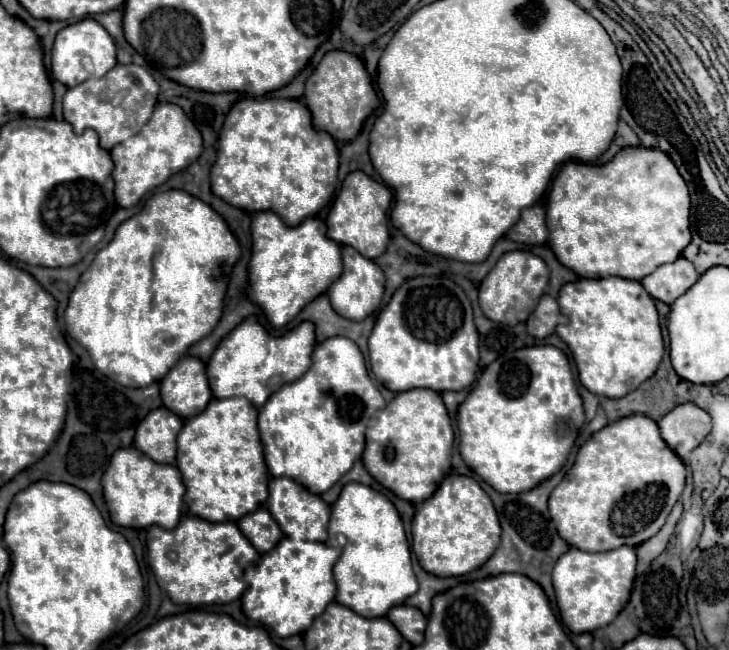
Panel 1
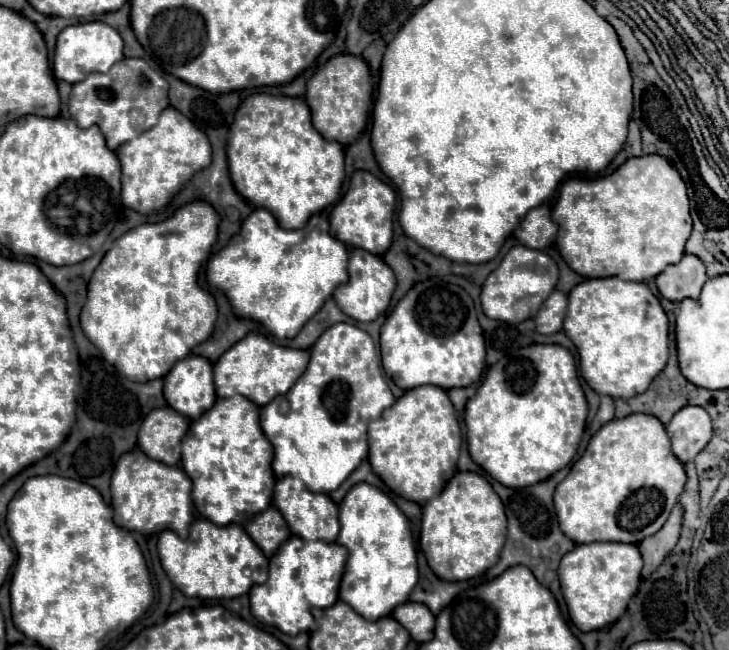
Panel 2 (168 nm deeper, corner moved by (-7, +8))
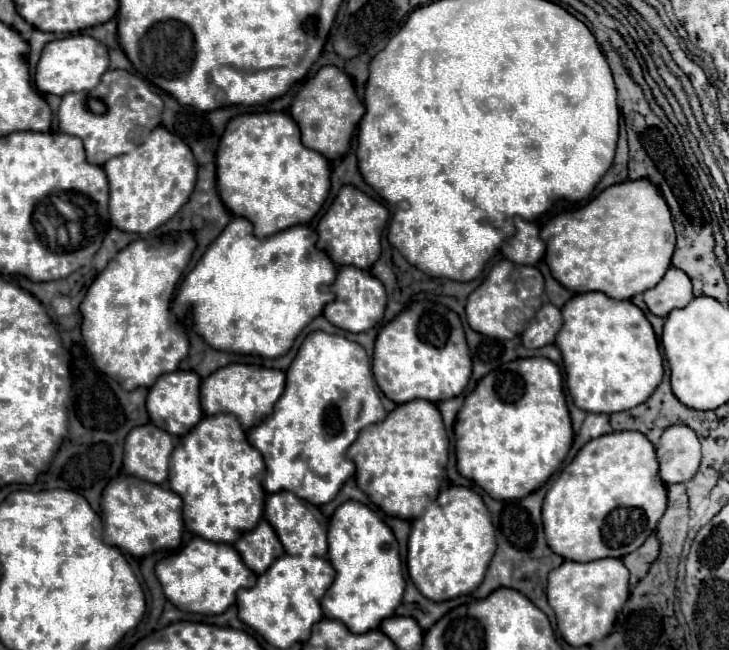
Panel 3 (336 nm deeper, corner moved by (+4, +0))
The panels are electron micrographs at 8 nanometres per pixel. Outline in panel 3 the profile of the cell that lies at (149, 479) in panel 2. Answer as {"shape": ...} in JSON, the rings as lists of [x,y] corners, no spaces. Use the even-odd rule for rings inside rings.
{"shape":[[[120,475],[102,493],[104,543],[118,547],[132,557],[146,557],[156,551],[172,551],[182,543],[182,501],[166,487],[152,485],[132,475]]]}

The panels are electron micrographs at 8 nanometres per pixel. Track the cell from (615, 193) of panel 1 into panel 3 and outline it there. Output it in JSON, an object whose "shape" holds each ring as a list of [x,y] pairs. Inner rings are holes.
{"shape":[[[624,181],[604,189],[596,199],[568,213],[552,217],[540,231],[540,239],[546,243],[546,263],[552,271],[552,277],[570,289],[572,293],[590,293],[600,291],[612,299],[628,301],[646,289],[652,289],[668,271],[676,233],[672,225],[672,215],[664,197],[658,189],[652,189],[648,181]]]}

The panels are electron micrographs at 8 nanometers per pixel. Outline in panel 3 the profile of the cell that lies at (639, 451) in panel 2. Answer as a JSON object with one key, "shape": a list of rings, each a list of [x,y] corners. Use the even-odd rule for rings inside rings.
{"shape":[[[608,433],[588,441],[574,461],[564,467],[544,497],[542,521],[548,547],[570,561],[586,563],[604,557],[624,557],[638,549],[666,511],[666,485],[658,475],[658,461],[652,443],[642,433]]]}

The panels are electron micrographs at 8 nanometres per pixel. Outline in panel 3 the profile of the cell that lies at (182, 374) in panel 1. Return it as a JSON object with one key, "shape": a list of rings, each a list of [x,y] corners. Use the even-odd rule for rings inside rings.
{"shape":[[[176,371],[160,377],[154,387],[148,393],[146,399],[146,409],[150,415],[150,421],[164,429],[170,435],[182,437],[186,435],[200,419],[202,419],[202,409],[200,409],[200,377],[192,371]]]}

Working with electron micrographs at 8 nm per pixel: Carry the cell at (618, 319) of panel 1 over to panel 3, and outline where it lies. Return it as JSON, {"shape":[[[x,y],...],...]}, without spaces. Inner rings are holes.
{"shape":[[[582,293],[574,295],[562,307],[562,327],[556,335],[556,347],[562,353],[566,369],[566,387],[576,407],[586,413],[618,413],[628,411],[644,403],[654,389],[660,385],[664,375],[662,355],[658,351],[658,341],[652,331],[652,325],[644,313],[630,301],[616,301],[604,293]]]}

